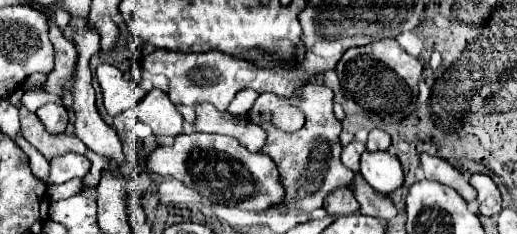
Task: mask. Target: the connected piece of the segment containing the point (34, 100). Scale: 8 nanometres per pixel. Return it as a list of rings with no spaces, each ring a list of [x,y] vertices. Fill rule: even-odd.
[[[29,91],[29,93],[23,93],[23,97],[21,97],[21,103],[23,103],[31,113],[35,113],[39,107],[51,101],[63,105],[63,101],[61,101],[57,95],[45,95],[45,93],[33,93],[33,91]]]

